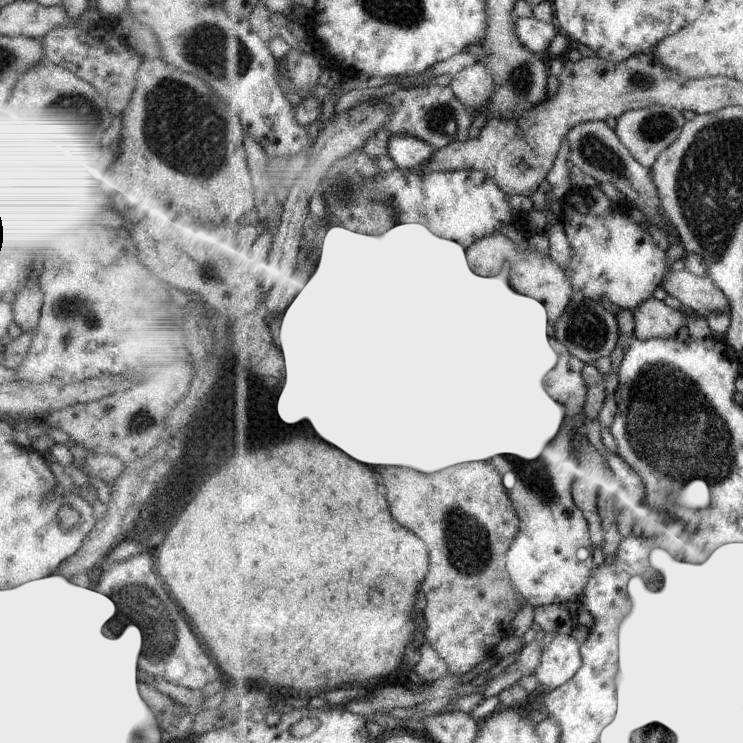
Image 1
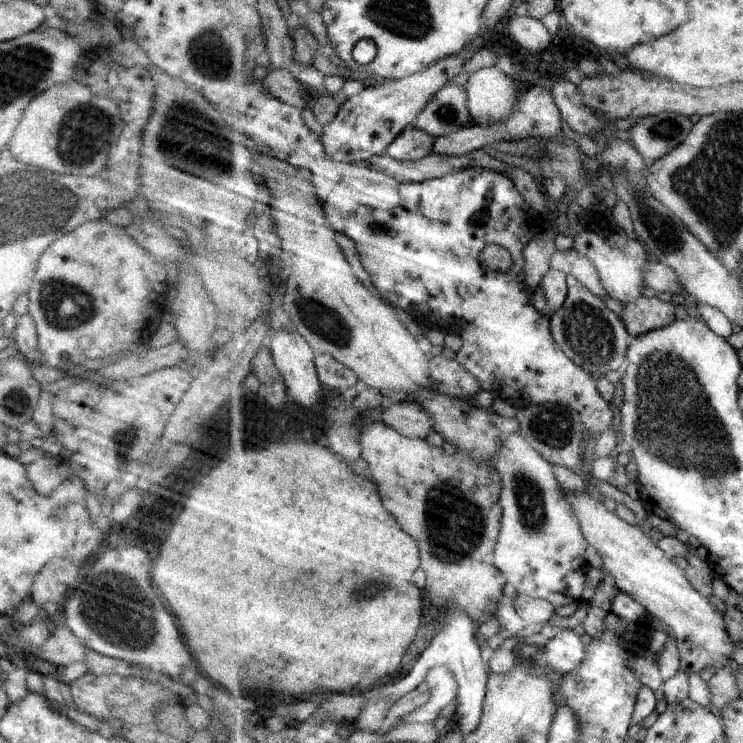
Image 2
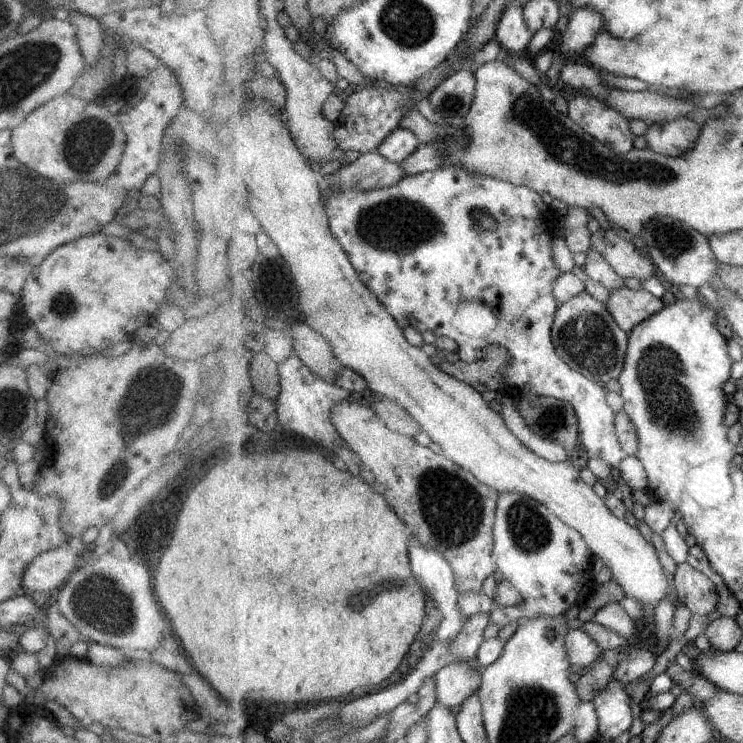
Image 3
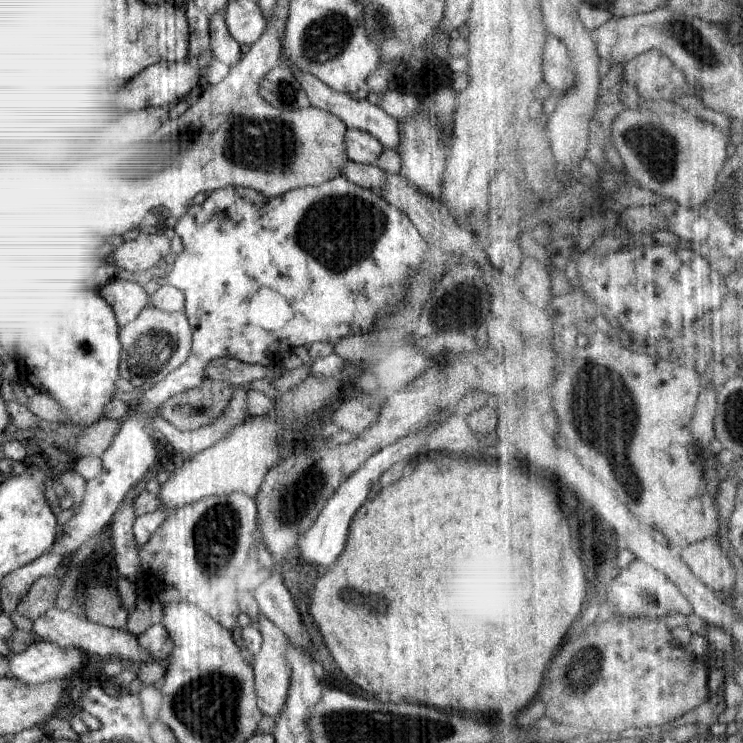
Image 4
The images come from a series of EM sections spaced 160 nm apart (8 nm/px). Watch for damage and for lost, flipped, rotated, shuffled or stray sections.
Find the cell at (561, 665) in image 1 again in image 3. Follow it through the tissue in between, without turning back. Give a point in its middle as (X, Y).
(584, 650)

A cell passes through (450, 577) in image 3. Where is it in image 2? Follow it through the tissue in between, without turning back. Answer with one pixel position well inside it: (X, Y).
(456, 646)

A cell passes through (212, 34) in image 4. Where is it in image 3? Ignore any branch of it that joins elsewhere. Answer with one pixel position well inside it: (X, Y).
(542, 13)

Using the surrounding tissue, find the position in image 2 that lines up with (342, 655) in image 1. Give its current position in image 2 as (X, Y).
(337, 652)

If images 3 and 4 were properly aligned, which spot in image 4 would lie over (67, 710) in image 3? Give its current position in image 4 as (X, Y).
(675, 710)

